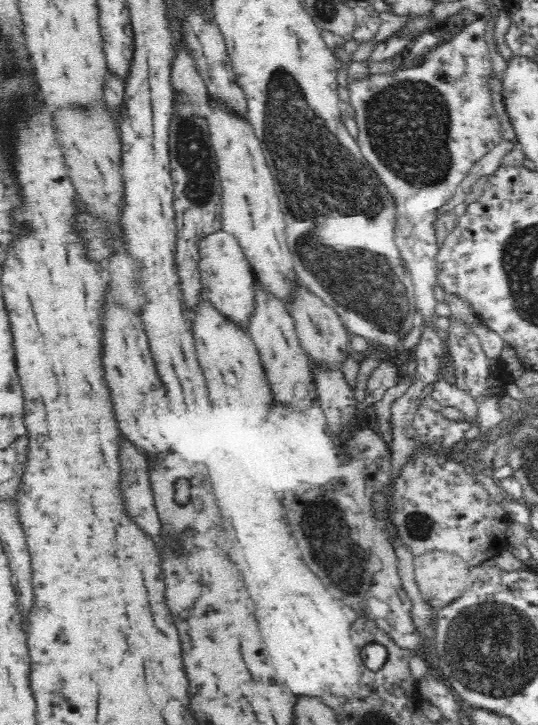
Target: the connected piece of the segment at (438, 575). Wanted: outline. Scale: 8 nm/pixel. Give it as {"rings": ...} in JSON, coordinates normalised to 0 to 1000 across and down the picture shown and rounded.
{"rings":[[[831,759],[770,766],[766,794],[783,830],[814,839],[861,822],[874,785],[855,767]]]}

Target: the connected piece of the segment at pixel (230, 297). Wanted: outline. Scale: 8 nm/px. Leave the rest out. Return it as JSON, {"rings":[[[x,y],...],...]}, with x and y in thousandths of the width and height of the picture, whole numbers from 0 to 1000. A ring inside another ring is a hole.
{"rings":[[[413,319],[401,320],[377,328],[370,341],[377,411],[416,439],[441,441],[448,451],[459,451],[480,422],[478,386],[439,327]]]}

